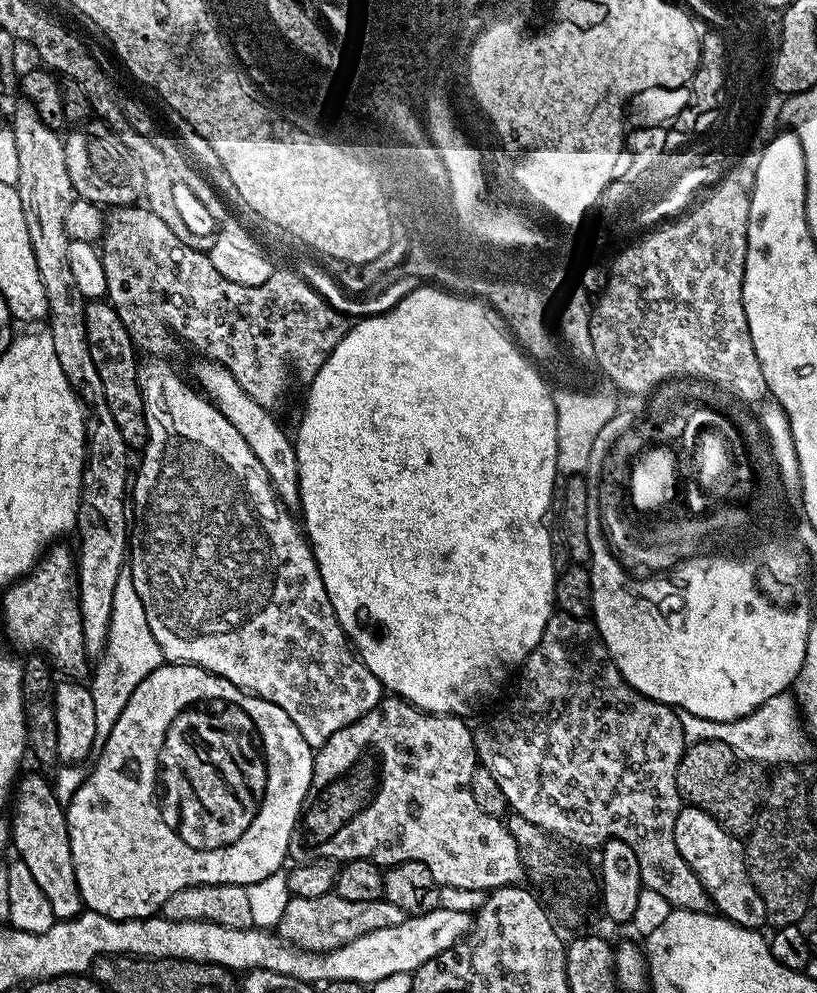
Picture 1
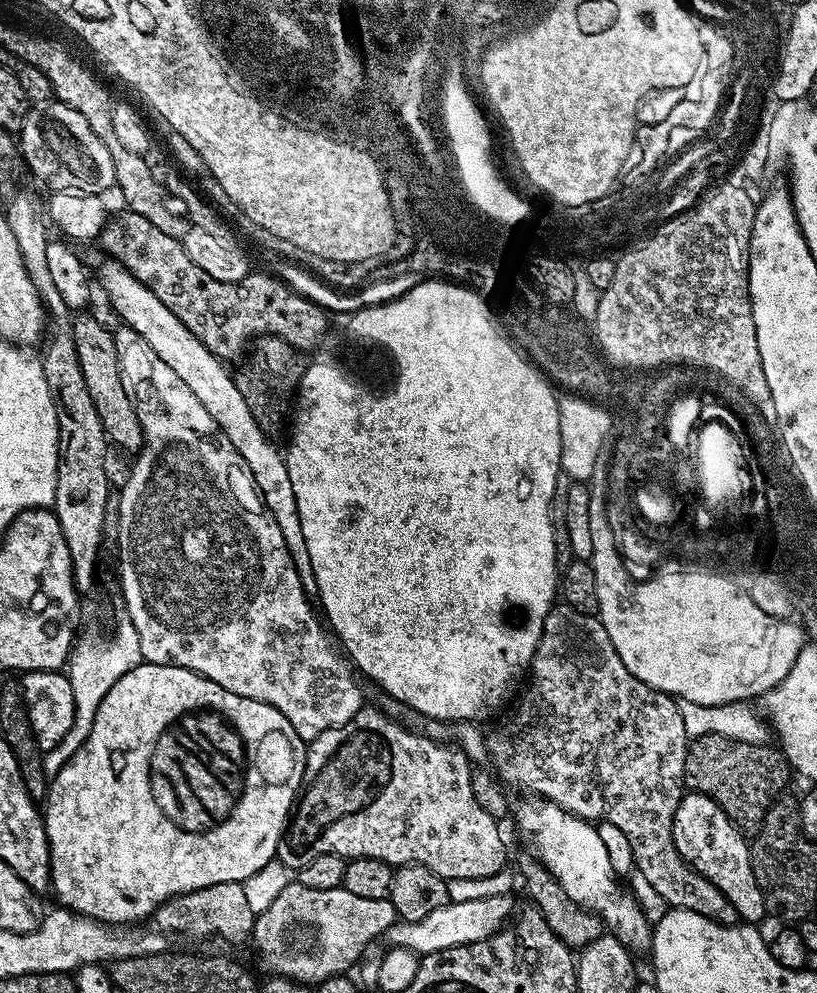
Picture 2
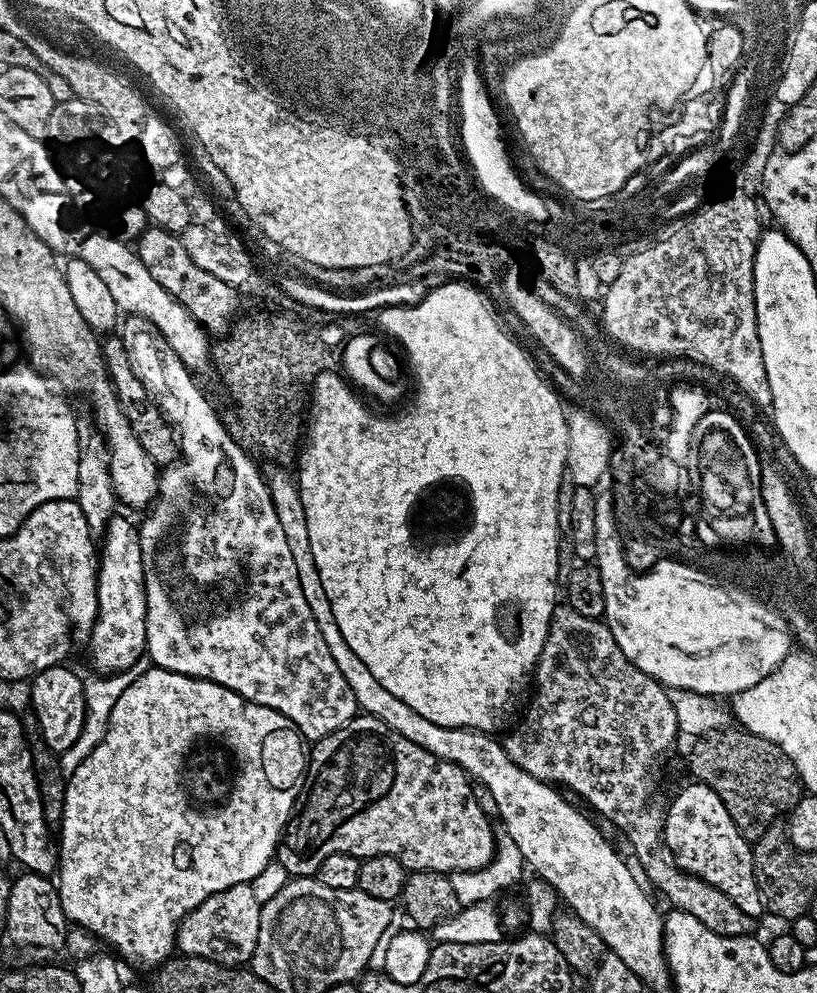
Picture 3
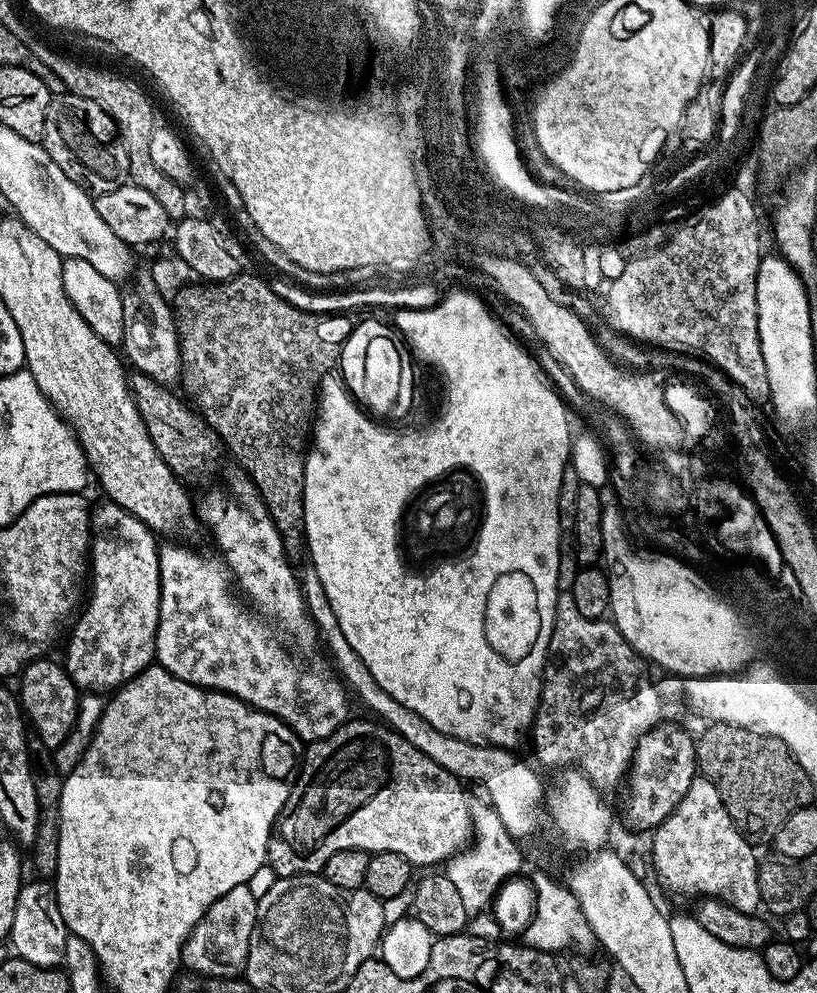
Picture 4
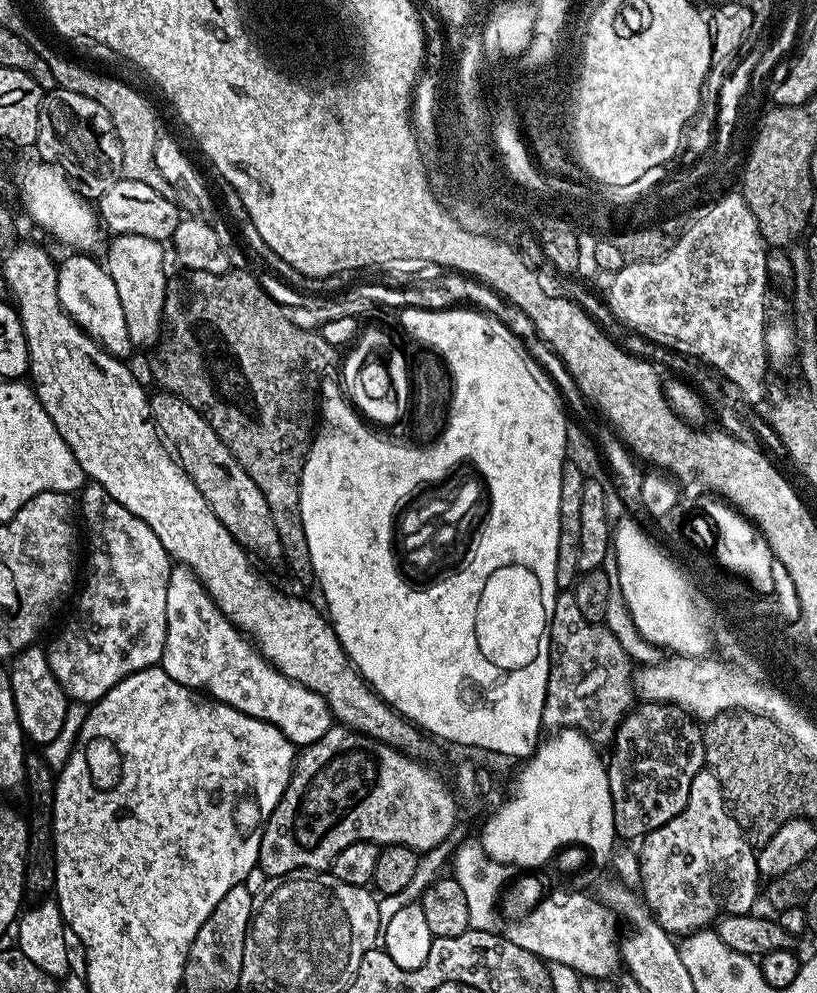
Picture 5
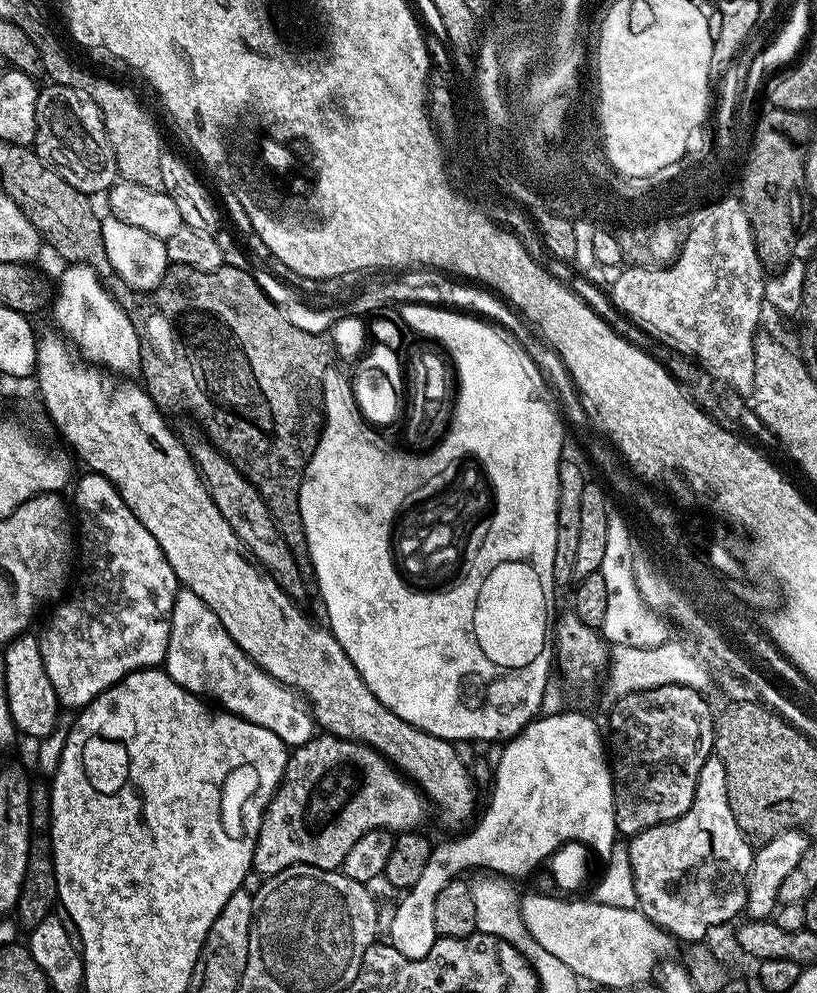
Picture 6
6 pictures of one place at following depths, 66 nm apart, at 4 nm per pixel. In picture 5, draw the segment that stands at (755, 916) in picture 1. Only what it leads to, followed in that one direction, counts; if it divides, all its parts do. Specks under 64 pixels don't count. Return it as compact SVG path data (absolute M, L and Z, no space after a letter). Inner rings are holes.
M711 770L697 774L685 808L665 825L648 833L640 845L639 887L644 888L642 899L653 918L670 934L698 932L707 929L723 915L747 916L750 910L755 909L752 907L756 904L756 880L758 881L756 852L728 811L722 786Z

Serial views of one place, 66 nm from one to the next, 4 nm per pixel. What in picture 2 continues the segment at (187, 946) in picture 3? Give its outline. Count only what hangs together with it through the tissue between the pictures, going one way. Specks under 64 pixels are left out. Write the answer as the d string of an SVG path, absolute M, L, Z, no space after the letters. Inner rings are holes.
M222 882L188 892L185 896L176 896L164 905L158 919L161 924L159 927L169 933L181 932L184 936L217 936L220 940L240 944L247 936L249 939L253 935L257 915L258 913L250 908L248 889L243 883Z

